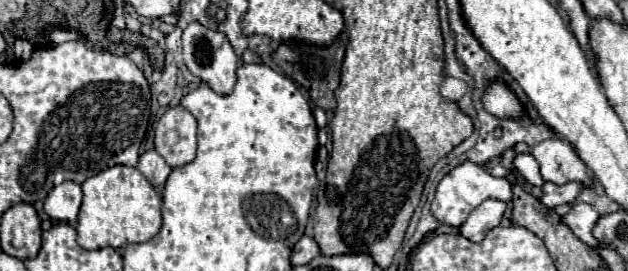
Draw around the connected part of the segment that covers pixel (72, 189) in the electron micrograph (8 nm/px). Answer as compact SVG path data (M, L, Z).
M74 181L60 183L50 191L50 195L44 201L44 211L56 219L56 221L66 221L72 227L76 225L76 215L82 203L82 189Z

